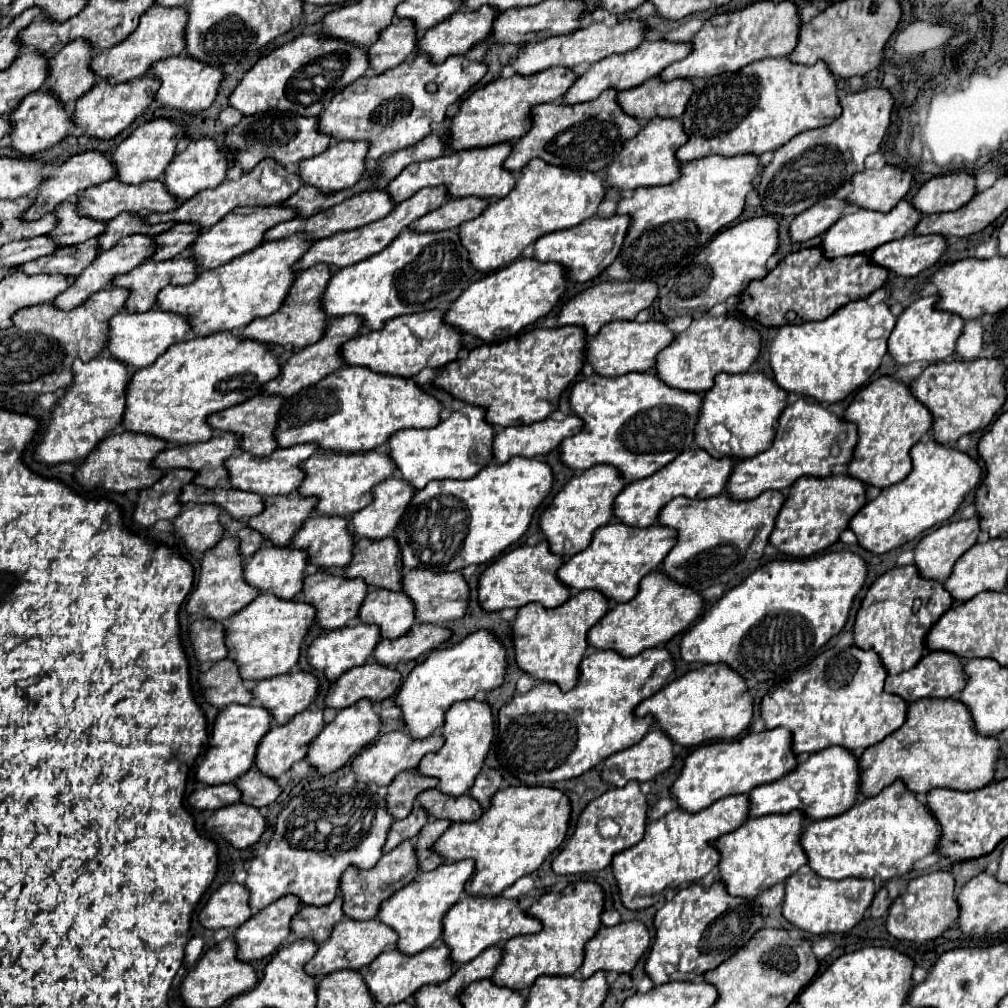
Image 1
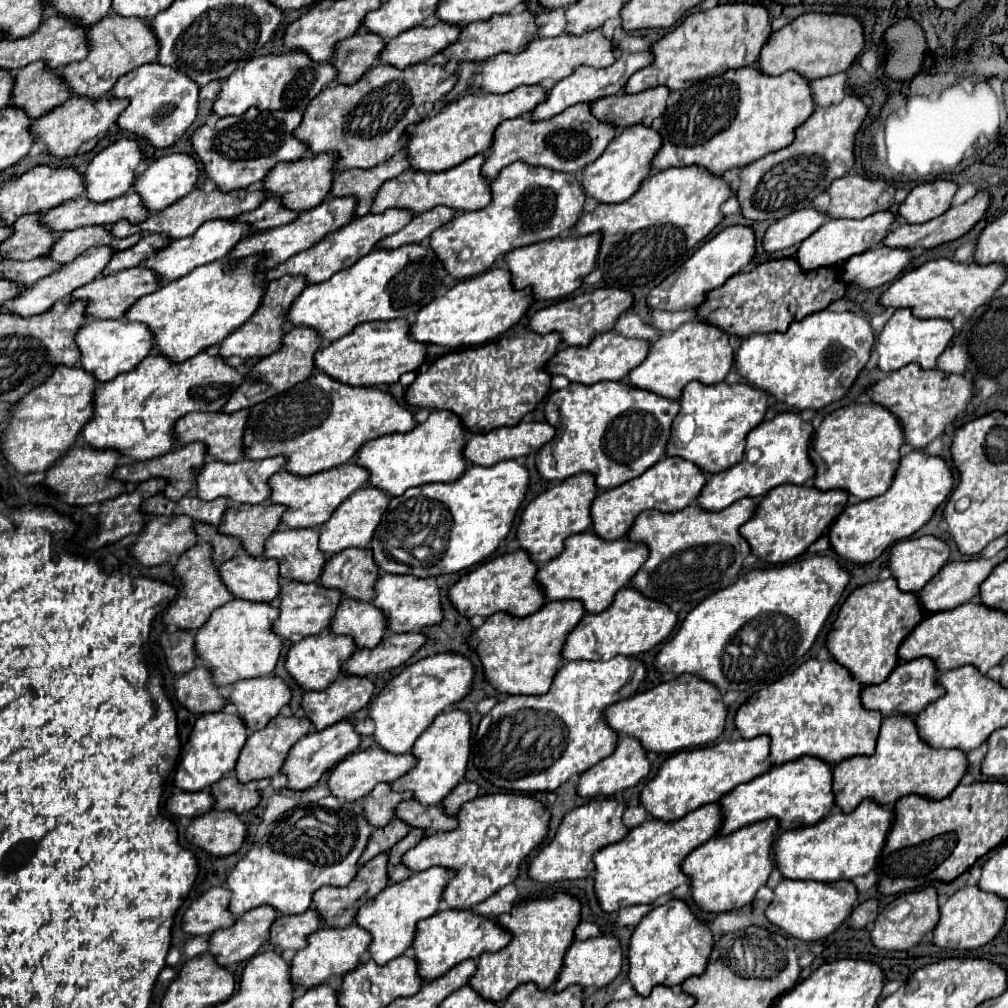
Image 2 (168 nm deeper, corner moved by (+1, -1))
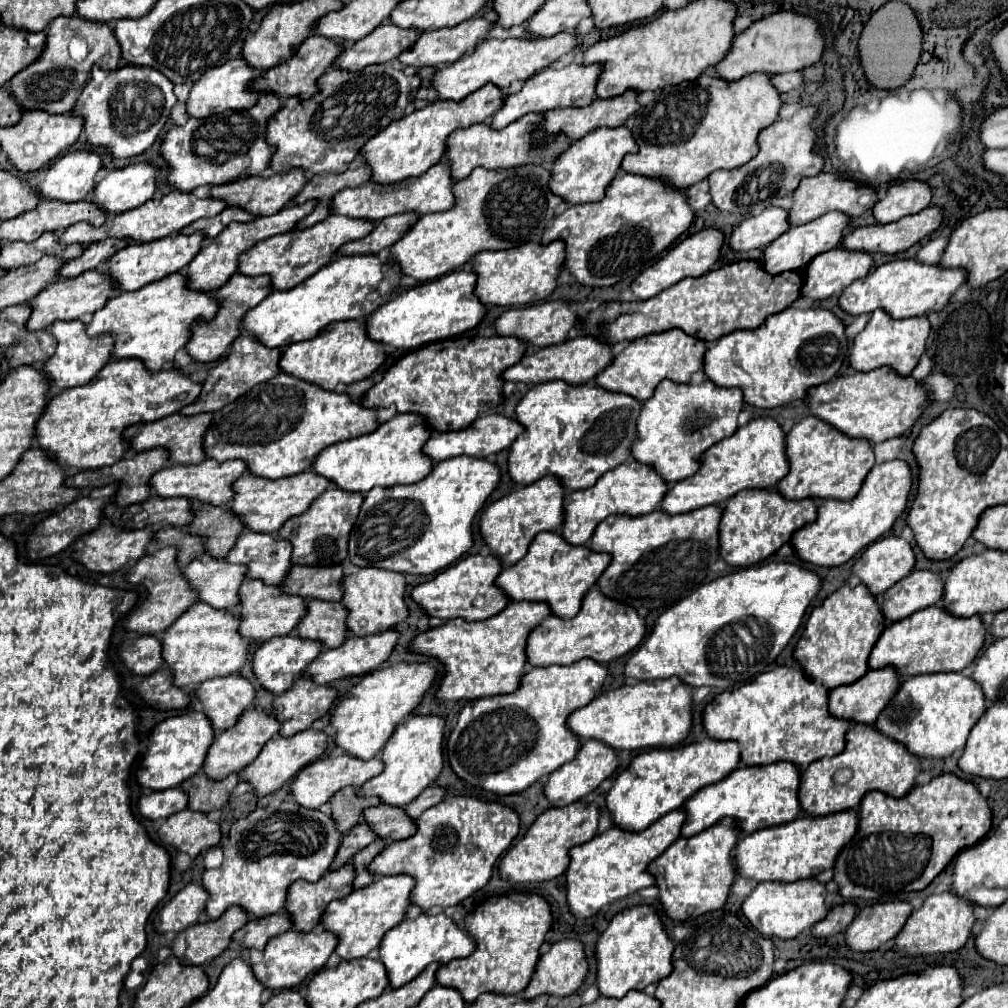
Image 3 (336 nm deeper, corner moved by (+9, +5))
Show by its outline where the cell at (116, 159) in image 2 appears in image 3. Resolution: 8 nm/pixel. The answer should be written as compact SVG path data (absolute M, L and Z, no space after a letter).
M70 151L54 161L46 171L44 181L36 187L44 199L84 201L96 187L96 173L104 167L94 151Z

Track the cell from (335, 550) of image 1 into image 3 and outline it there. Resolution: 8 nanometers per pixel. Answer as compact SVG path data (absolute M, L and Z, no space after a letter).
M244 529L240 539L236 541L234 549L230 551L230 555L226 557L226 561L230 563L246 563L248 565L248 577L250 579L262 579L264 583L282 583L282 579L286 579L288 571L290 571L290 543L286 543L286 539L278 539L272 533L256 533L250 529Z

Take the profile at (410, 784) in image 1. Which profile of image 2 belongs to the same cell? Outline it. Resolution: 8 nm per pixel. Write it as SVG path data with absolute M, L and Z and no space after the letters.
M388 783L376 785L370 795L364 799L364 817L372 827L382 827L394 817L394 805L404 799L410 799L412 793L396 793Z

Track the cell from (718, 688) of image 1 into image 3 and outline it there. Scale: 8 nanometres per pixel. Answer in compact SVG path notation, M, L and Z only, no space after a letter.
M658 679L636 685L624 685L606 691L590 701L590 705L570 715L570 729L580 739L600 739L614 749L654 749L674 747L692 731L692 687L682 687L678 679Z

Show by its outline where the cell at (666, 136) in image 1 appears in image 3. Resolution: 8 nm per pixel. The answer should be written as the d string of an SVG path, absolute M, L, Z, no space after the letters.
M600 127L584 135L582 139L574 141L568 151L564 151L562 159L558 159L552 167L550 189L556 195L562 195L570 203L588 203L588 201L602 201L608 185L620 171L620 163L624 155L638 151L634 143L632 131L628 127Z

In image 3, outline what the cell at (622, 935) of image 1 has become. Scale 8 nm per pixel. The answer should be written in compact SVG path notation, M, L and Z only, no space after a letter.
M558 941L538 959L534 977L528 983L524 997L534 999L542 993L570 995L584 983L588 969L590 967L582 941Z

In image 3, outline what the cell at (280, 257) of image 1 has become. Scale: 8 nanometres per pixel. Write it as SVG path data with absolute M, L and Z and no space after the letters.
M172 273L160 281L154 281L150 285L144 285L136 291L126 291L118 293L112 297L102 309L94 313L94 319L88 323L88 335L100 335L100 333L112 333L116 347L112 351L114 357L136 357L142 359L144 365L152 371L160 371L162 365L172 363L176 351L186 347L186 343L192 337L192 325L194 321L210 321L214 319L214 313L218 313L218 299L214 299L212 293L208 291L194 291L186 283L186 275L182 273Z

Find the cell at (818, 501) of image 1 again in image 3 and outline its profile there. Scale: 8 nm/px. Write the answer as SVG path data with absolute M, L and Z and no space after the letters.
M746 489L734 495L720 519L720 557L734 567L756 565L788 543L802 525L816 519L816 499L792 501L776 489Z

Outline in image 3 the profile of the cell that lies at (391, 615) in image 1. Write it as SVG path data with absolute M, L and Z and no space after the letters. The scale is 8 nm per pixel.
M308 599L308 615L298 623L298 635L322 641L326 647L342 645L346 635L346 607L338 601Z

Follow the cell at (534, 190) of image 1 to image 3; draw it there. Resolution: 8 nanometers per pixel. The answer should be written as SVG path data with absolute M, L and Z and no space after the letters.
M522 165L514 169L484 169L476 167L470 177L458 181L454 185L456 205L446 213L428 213L418 219L418 223L392 247L394 261L400 263L402 273L410 275L418 281L432 281L442 277L464 263L468 263L476 253L486 249L512 249L522 243L540 241L544 229L554 219L554 209L564 201L554 195L548 187L552 173L542 165Z

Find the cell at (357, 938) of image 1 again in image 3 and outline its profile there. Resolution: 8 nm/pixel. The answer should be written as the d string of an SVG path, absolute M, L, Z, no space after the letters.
M290 929L278 937L272 937L264 949L264 959L252 967L258 981L264 983L264 987L292 989L300 985L306 979L306 975L318 973L334 953L336 945L338 945L338 937L332 931L314 929L310 933L302 933L302 931Z

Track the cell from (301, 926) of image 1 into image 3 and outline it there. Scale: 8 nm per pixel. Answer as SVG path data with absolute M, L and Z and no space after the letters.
M286 911L274 913L274 915L266 915L262 919L250 917L246 927L242 927L234 935L234 941L240 941L250 949L262 949L262 947L266 947L270 937L286 933L290 929L292 929L292 923L290 923L290 917L286 915Z

